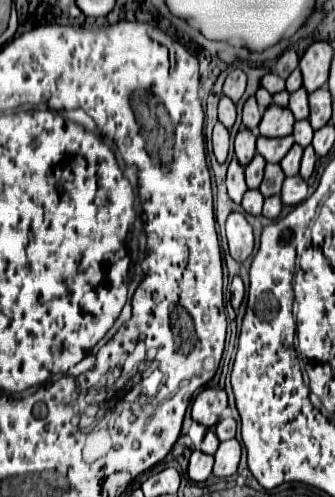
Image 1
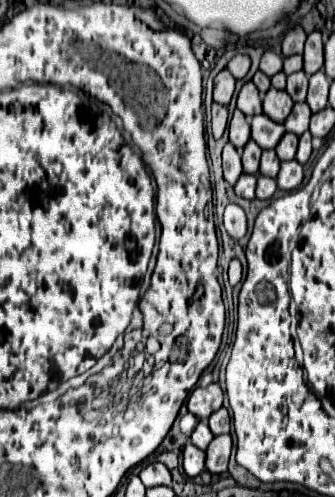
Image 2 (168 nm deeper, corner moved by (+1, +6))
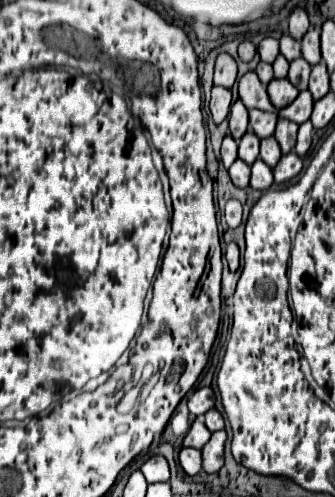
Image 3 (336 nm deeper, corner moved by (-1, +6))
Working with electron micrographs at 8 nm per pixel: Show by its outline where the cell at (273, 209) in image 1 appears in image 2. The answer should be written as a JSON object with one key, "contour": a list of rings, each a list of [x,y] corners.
{"contour":[[[256,174],[256,176],[258,176],[256,198],[258,198],[258,200],[270,200],[270,198],[274,196],[274,192],[276,192],[276,180],[266,178],[266,176],[260,176],[260,174]]]}

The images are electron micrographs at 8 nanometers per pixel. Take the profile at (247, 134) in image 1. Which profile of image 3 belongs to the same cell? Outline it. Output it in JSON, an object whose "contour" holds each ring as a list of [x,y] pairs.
{"contour":[[[240,98],[230,106],[230,120],[228,120],[228,124],[230,124],[232,138],[238,142],[244,136],[246,128],[248,128],[248,110],[244,108]]]}

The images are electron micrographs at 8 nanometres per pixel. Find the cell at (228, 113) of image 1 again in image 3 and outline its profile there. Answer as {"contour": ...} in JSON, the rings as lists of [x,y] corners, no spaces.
{"contour":[[[218,54],[216,68],[214,68],[214,84],[220,84],[224,88],[232,88],[236,82],[236,62],[230,54]]]}

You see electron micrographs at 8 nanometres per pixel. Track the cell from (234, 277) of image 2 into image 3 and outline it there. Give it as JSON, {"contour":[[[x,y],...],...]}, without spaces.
{"contour":[[[231,242],[226,245],[225,258],[230,271],[236,272],[240,268],[240,250],[235,243]]]}

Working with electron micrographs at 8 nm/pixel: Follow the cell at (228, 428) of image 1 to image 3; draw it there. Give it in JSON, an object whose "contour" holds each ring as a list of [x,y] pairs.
{"contour":[[[208,410],[206,414],[204,414],[204,424],[206,424],[206,428],[210,430],[210,432],[216,432],[216,430],[224,430],[224,418],[222,418],[222,414],[218,412],[218,410]]]}

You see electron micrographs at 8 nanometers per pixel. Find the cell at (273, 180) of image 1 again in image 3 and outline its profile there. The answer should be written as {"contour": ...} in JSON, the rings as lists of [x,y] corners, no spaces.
{"contour":[[[268,136],[268,138],[260,140],[260,158],[262,158],[270,168],[274,168],[274,166],[278,164],[280,156],[282,156],[282,154],[280,154],[280,144],[276,142],[274,136]]]}

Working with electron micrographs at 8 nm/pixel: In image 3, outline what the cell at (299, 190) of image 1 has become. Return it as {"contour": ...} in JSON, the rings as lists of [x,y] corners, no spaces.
{"contour":[[[292,150],[292,152],[284,154],[280,158],[280,162],[276,164],[276,168],[274,168],[274,182],[278,182],[278,184],[288,182],[294,176],[298,176],[300,170],[302,170],[302,158]]]}

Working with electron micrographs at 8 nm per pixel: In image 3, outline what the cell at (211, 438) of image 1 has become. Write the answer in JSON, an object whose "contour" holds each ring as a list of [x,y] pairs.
{"contour":[[[200,416],[200,418],[192,420],[190,430],[184,436],[182,444],[190,446],[190,448],[202,448],[208,440],[210,440],[210,432],[208,432],[208,428],[204,428],[204,416]]]}

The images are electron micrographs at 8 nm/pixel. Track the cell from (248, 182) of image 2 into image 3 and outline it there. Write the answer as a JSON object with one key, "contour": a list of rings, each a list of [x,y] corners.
{"contour":[[[240,158],[230,166],[230,178],[238,188],[246,188],[248,180],[250,180],[250,166],[246,162],[242,162]]]}

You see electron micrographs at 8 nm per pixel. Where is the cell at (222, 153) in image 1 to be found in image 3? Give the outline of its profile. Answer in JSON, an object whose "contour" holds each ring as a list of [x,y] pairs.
{"contour":[[[212,86],[212,98],[210,98],[210,112],[216,124],[220,124],[228,112],[230,112],[230,102],[232,102],[232,94],[228,88],[222,86]]]}

